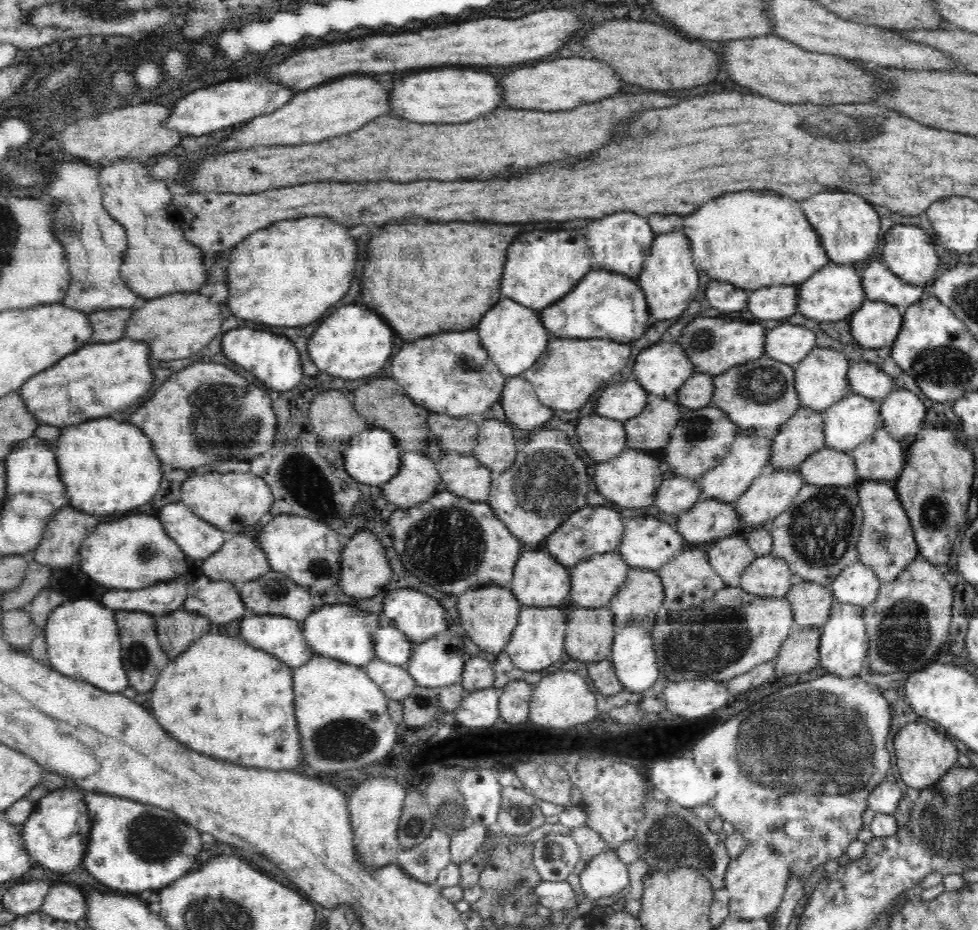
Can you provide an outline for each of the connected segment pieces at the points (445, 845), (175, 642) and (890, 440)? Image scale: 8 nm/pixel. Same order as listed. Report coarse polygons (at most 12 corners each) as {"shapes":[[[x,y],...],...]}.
{"shapes":[[[437,825],[396,864],[411,878],[434,884],[451,863],[450,838]],[[184,609],[157,617],[169,659],[209,633],[210,620]],[[882,427],[849,454],[860,478],[893,483],[900,441]]]}

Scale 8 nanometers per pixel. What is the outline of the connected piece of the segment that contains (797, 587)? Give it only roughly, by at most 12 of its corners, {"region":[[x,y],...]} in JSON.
{"region":[[814,582],[785,594],[795,627],[822,628],[834,595]]}

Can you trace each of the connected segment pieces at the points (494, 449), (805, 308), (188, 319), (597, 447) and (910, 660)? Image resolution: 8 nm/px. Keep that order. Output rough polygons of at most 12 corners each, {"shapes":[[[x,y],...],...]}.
{"shapes":[[[480,421],[472,455],[494,474],[517,455],[511,424]],[[830,262],[799,286],[797,314],[835,323],[865,301],[852,264]],[[174,293],[133,308],[124,336],[178,360],[220,336],[222,306]],[[598,414],[576,427],[595,464],[626,449],[623,422]],[[914,559],[864,610],[878,674],[923,669],[953,591]]]}

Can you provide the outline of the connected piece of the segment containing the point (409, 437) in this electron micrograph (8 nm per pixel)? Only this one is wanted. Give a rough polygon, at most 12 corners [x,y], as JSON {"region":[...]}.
{"region":[[392,378],[354,392],[356,410],[394,434],[401,450],[424,442],[428,409]]}

